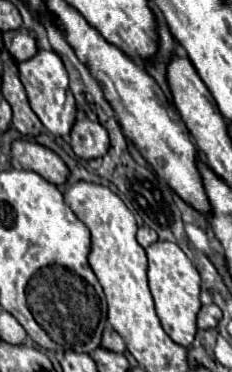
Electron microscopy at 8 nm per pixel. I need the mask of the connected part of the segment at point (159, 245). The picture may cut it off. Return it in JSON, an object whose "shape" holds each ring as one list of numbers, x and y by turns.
{"shape":[[155,242,147,248,149,258,149,288,157,306,157,316,163,324,163,330,171,336,173,342,189,346,197,332,197,312,201,310,201,278,197,268,185,256,185,252,175,242]]}

